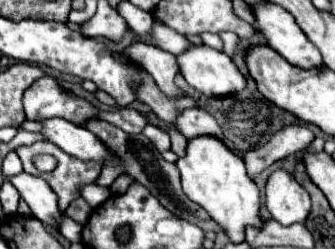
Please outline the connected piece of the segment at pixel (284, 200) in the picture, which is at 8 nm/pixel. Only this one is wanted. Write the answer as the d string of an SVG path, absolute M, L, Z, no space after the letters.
M278 169L266 183L266 207L282 225L306 223L310 215L310 195L288 171Z

